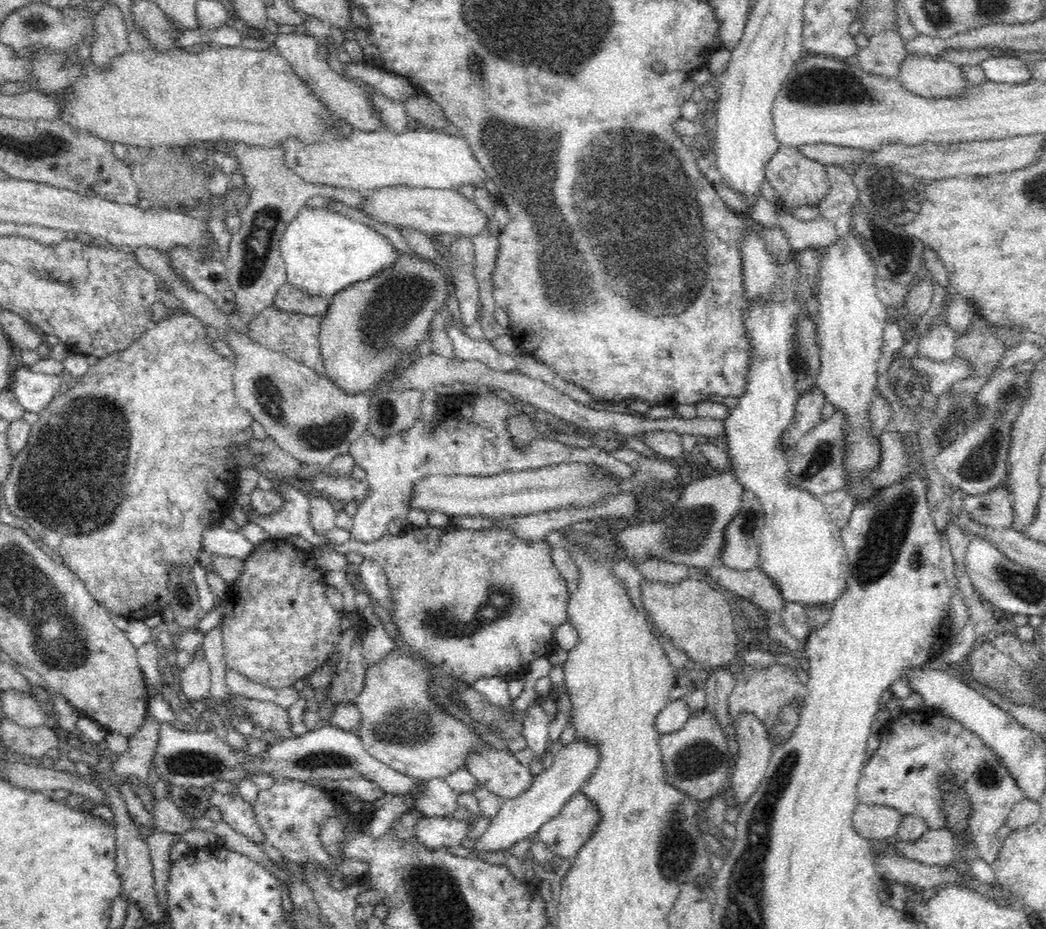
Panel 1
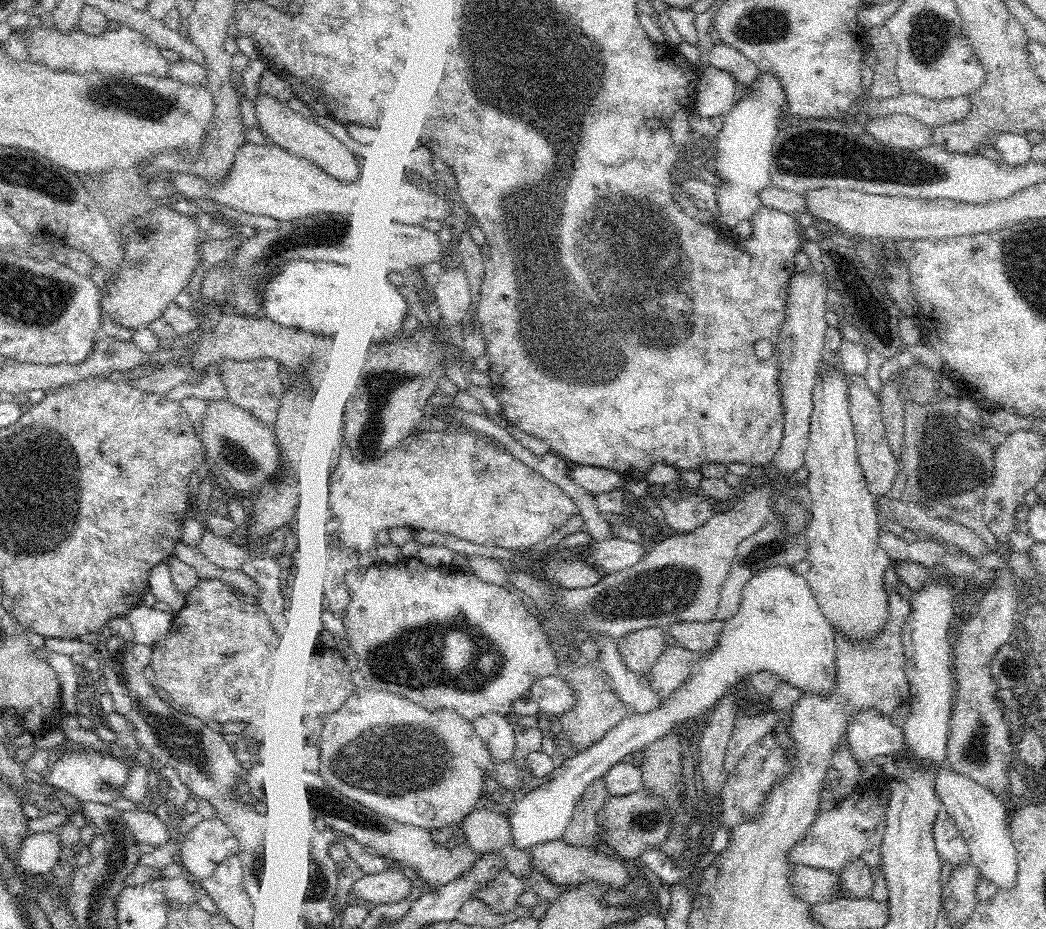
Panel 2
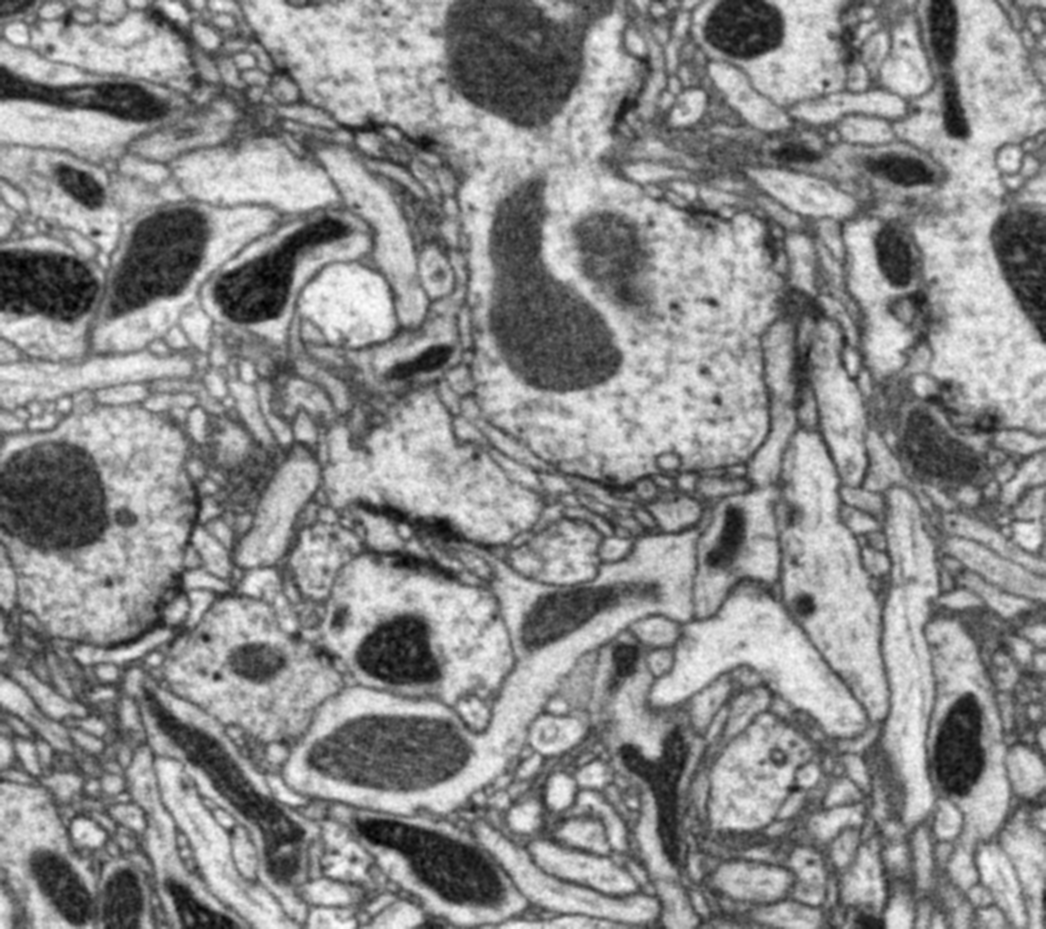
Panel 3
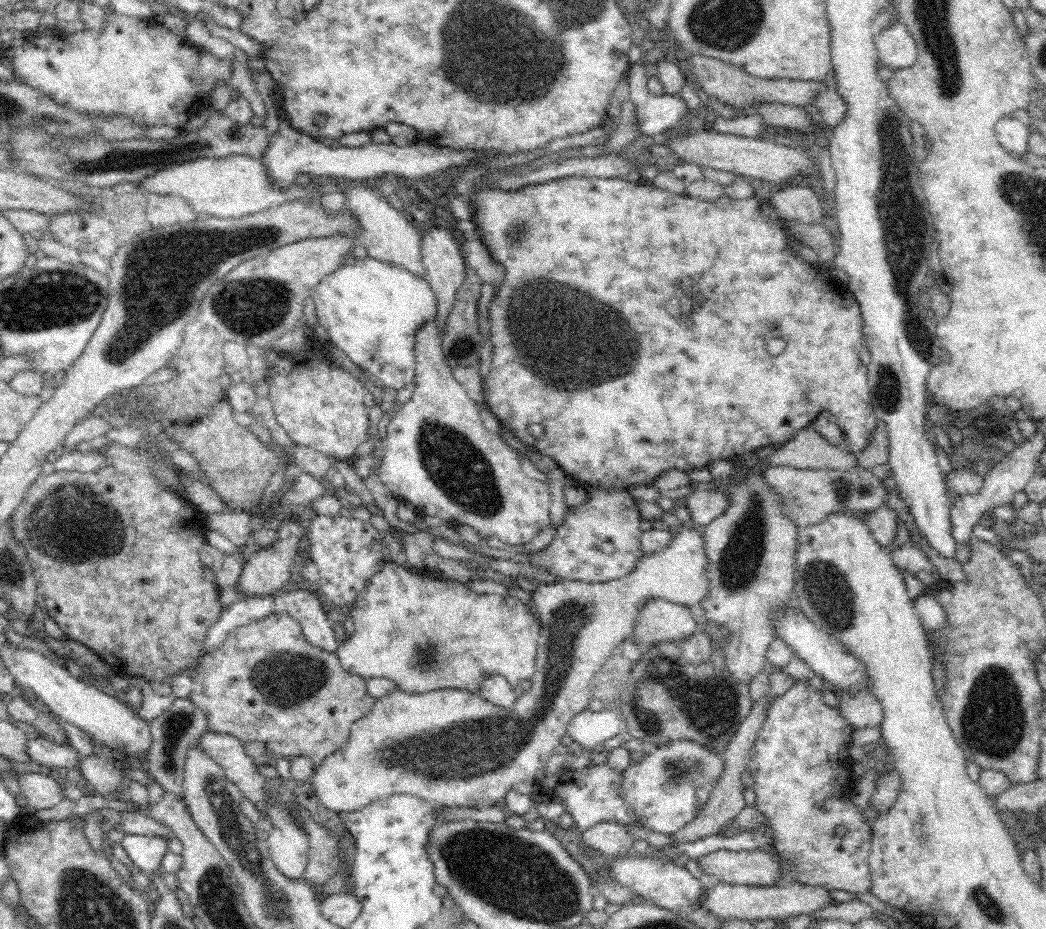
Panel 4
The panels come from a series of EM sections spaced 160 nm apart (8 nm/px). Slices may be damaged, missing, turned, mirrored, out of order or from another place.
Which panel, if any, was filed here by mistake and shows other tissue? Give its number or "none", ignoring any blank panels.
none

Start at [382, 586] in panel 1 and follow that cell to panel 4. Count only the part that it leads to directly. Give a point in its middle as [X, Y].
[348, 552]

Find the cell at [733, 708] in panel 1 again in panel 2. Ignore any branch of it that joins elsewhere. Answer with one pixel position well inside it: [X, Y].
[749, 729]

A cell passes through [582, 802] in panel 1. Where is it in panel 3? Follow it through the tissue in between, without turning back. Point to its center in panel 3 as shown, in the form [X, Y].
[600, 873]

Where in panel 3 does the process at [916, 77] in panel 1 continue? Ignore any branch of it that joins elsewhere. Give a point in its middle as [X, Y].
[856, 130]

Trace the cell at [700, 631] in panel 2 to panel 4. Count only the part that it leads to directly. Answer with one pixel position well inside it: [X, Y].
[660, 623]

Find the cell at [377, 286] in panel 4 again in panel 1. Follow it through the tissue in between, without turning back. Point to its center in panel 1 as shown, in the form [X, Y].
[324, 253]

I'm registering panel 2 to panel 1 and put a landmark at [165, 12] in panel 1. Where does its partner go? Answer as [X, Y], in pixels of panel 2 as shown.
[127, 41]

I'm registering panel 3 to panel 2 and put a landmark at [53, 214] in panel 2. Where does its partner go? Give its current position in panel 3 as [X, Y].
[75, 218]

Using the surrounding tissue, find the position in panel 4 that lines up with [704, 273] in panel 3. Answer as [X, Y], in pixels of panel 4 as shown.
[712, 260]

